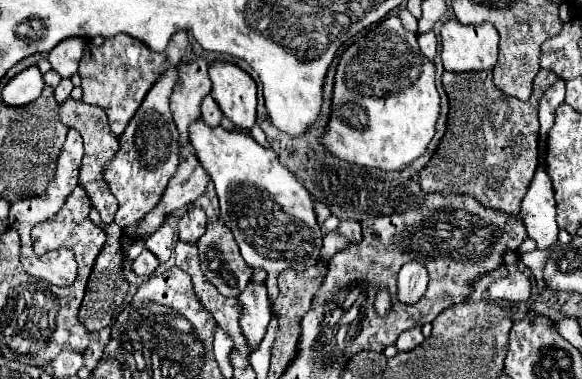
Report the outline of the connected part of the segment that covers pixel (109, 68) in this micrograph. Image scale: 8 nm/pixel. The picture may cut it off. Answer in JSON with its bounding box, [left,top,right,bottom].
[79,30,187,136]

